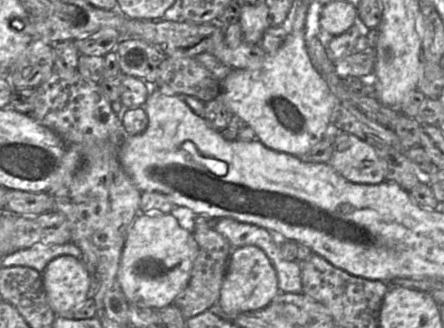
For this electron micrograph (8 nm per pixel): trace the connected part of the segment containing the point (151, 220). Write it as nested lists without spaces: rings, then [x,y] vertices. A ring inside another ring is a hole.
[[[140,213],[127,233],[118,269],[118,281],[129,305],[161,309],[173,304],[190,280],[197,254],[193,232],[183,229],[171,214]]]

